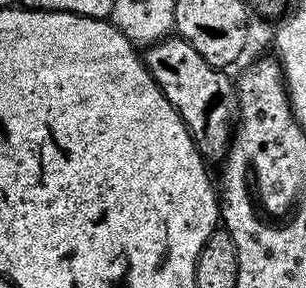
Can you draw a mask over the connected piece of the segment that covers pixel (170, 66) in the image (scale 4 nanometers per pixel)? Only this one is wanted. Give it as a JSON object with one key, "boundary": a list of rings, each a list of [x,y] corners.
{"boundary":[[[169,34],[162,40],[150,43],[143,52],[145,68],[155,78],[155,82],[165,92],[167,102],[189,127],[197,149],[206,161],[224,161],[229,149],[234,127],[238,120],[237,89],[234,81],[225,77],[226,73],[219,68],[212,68],[182,36]]]}

